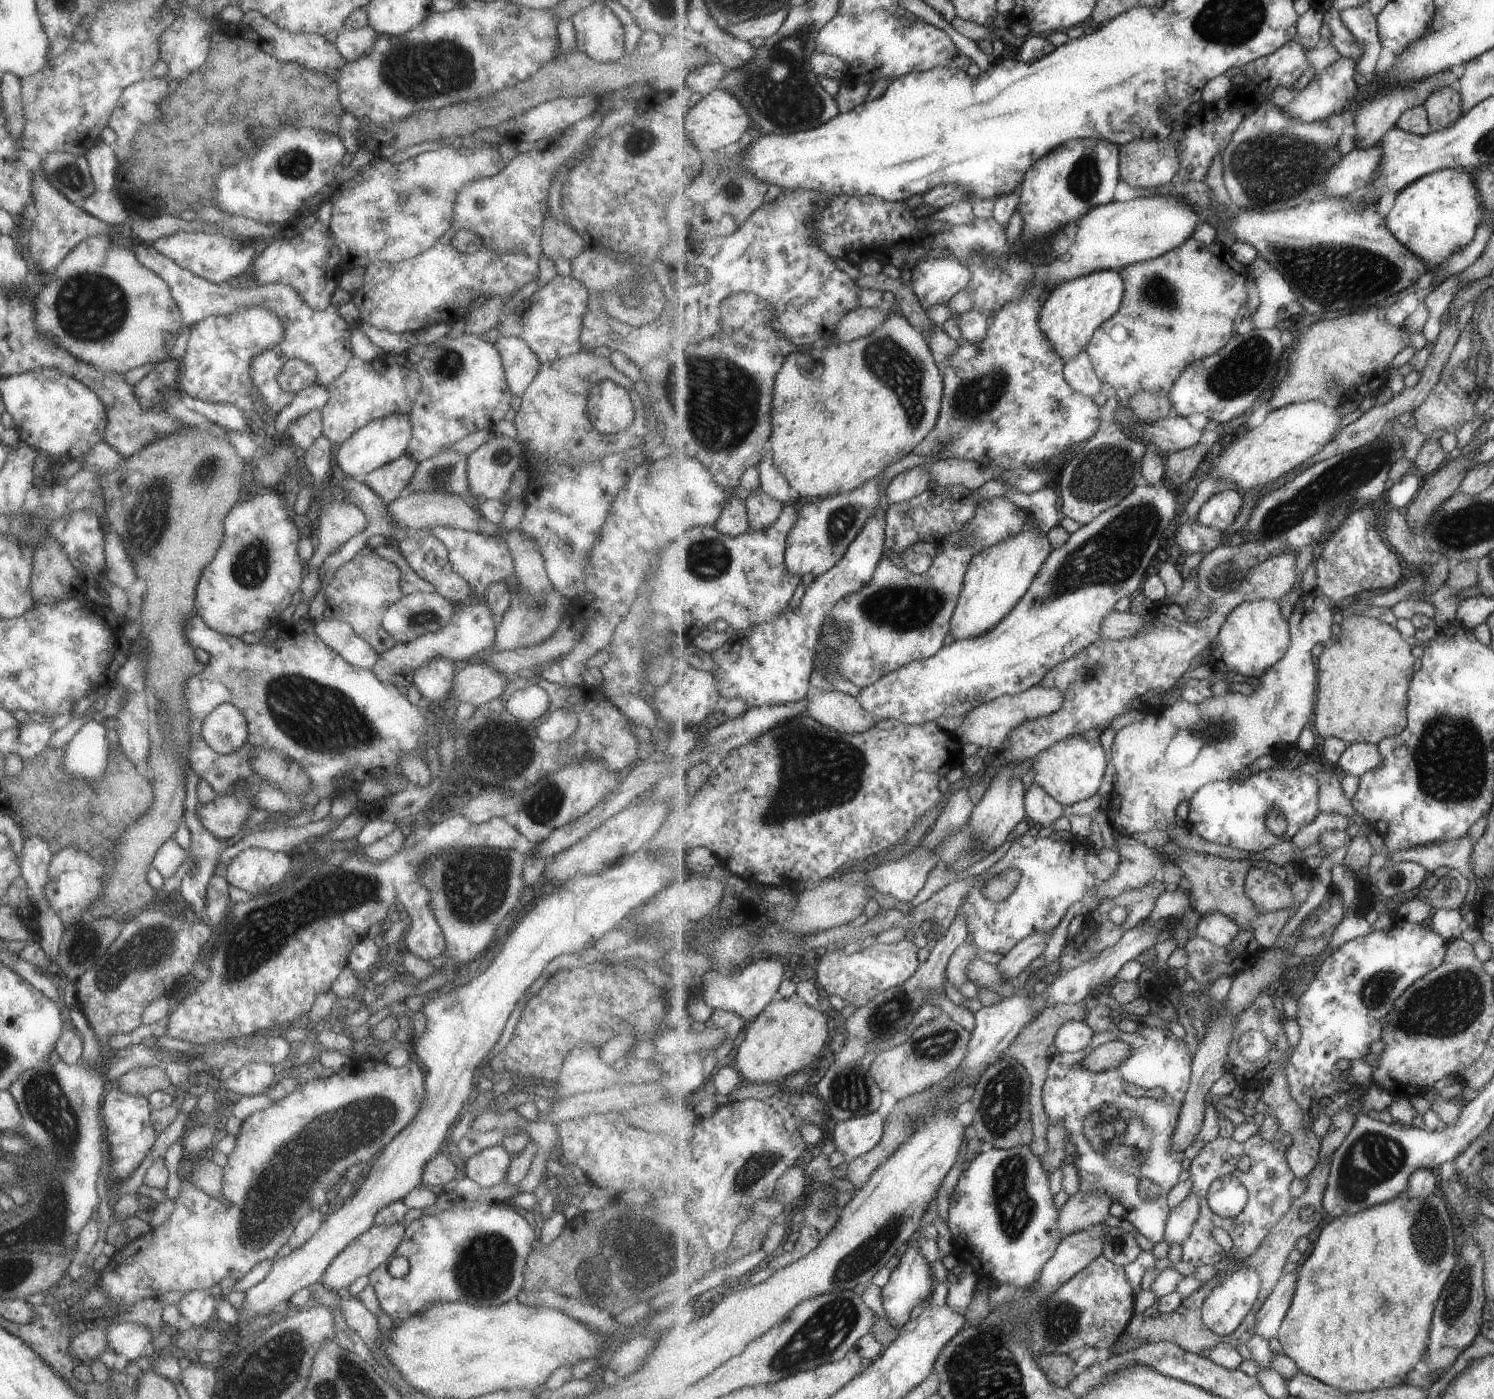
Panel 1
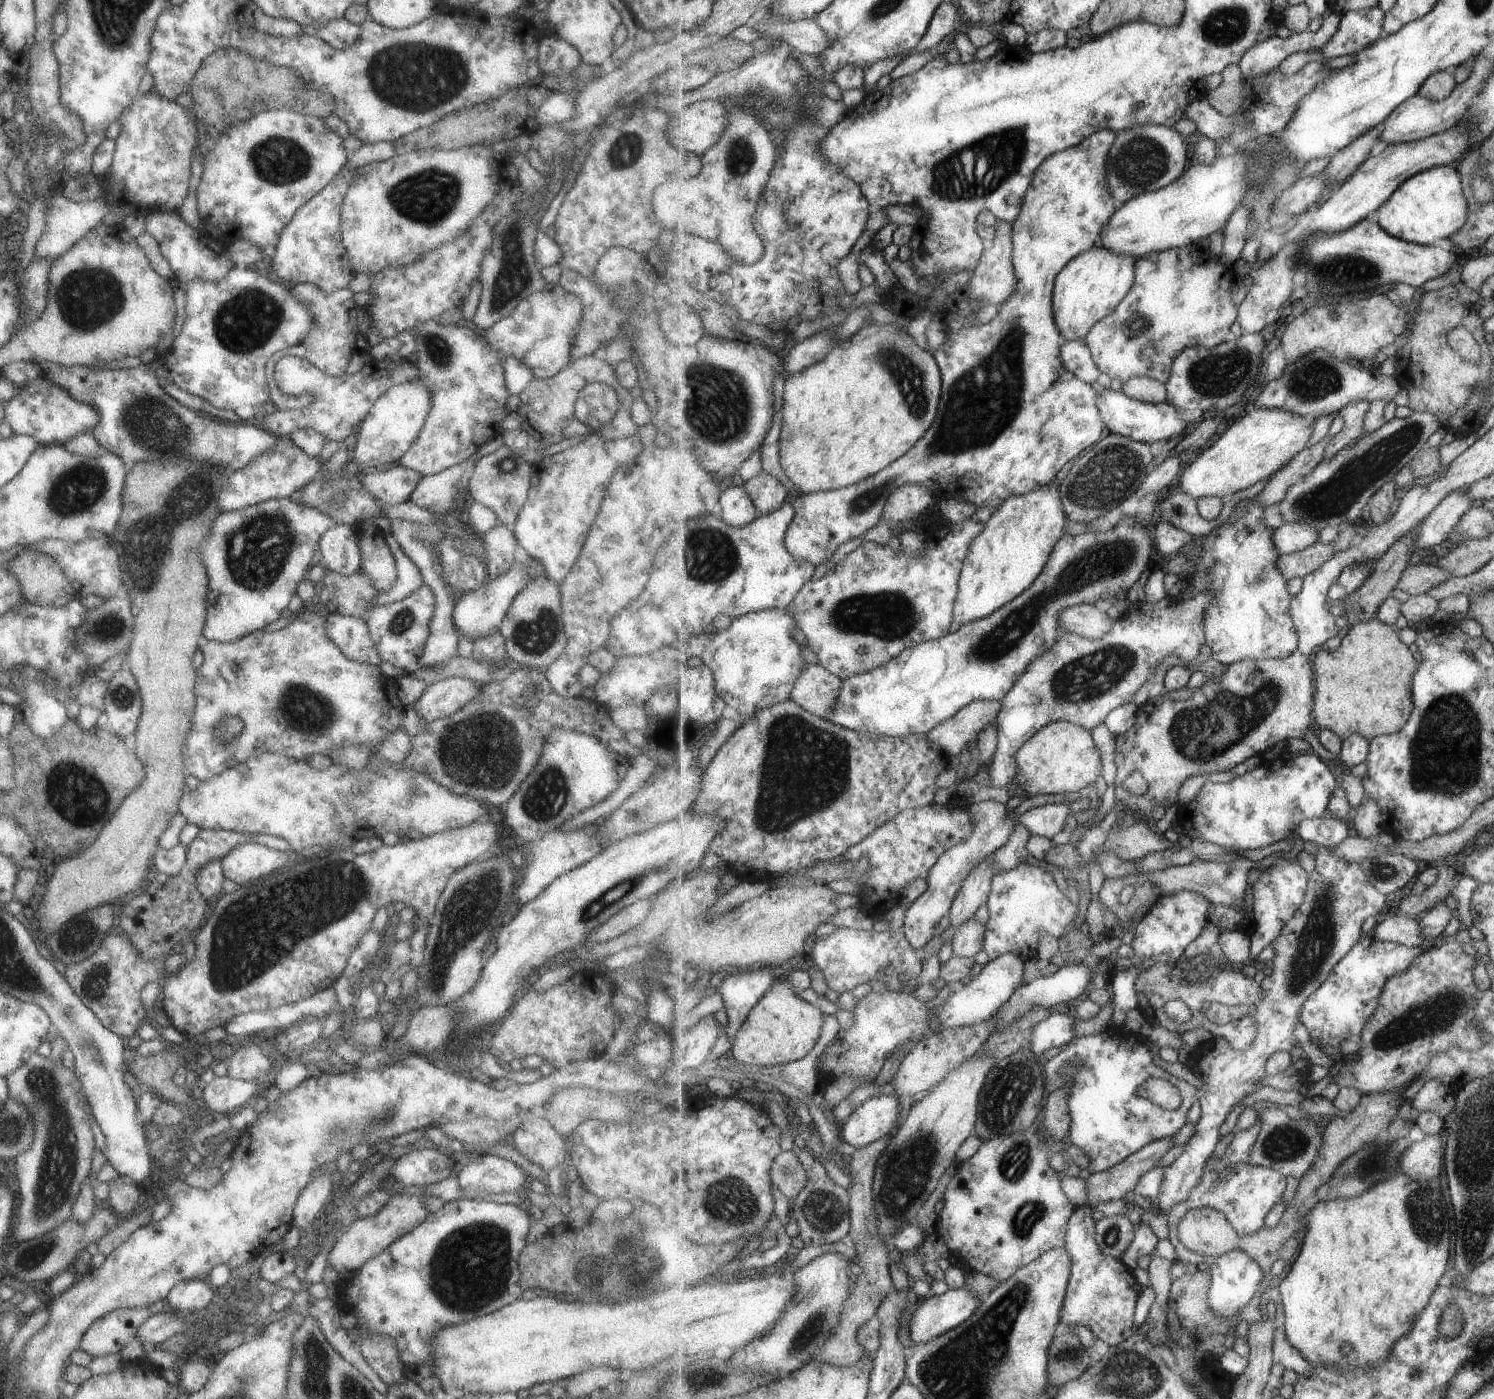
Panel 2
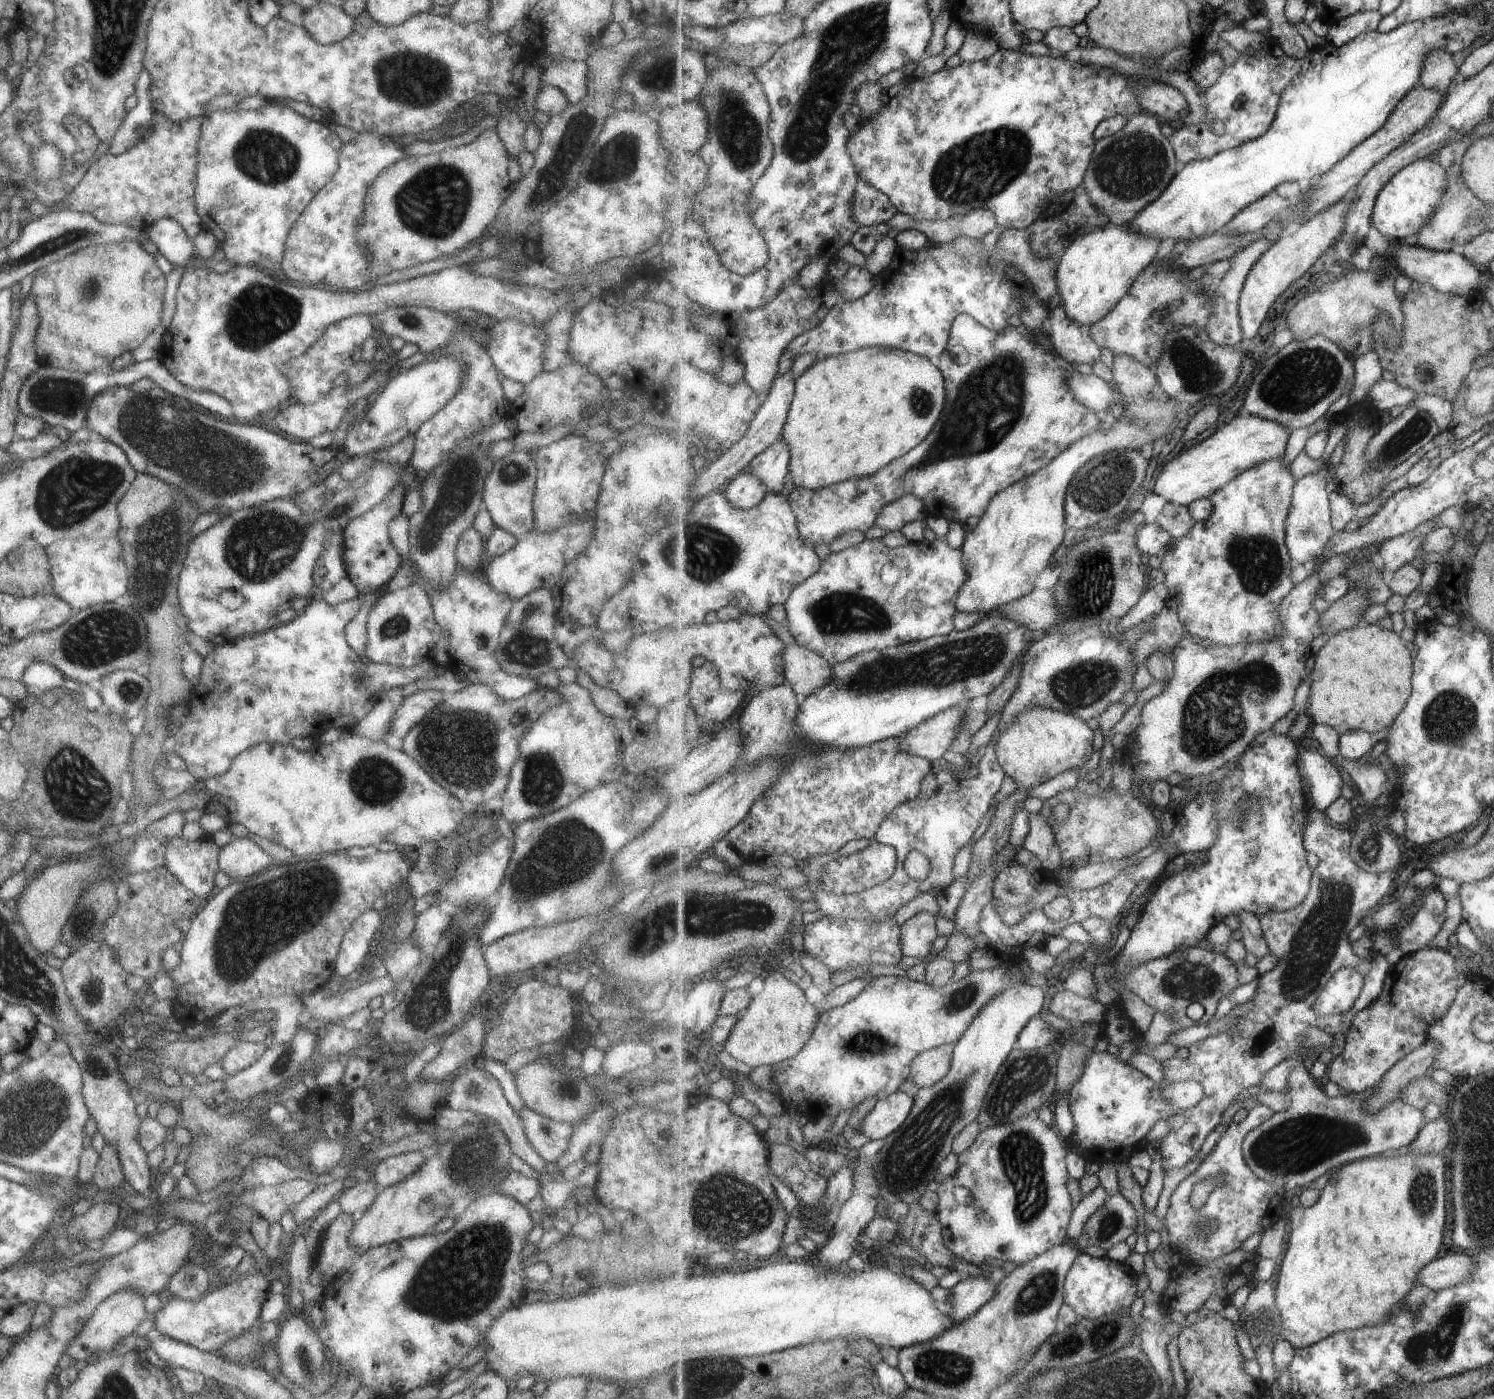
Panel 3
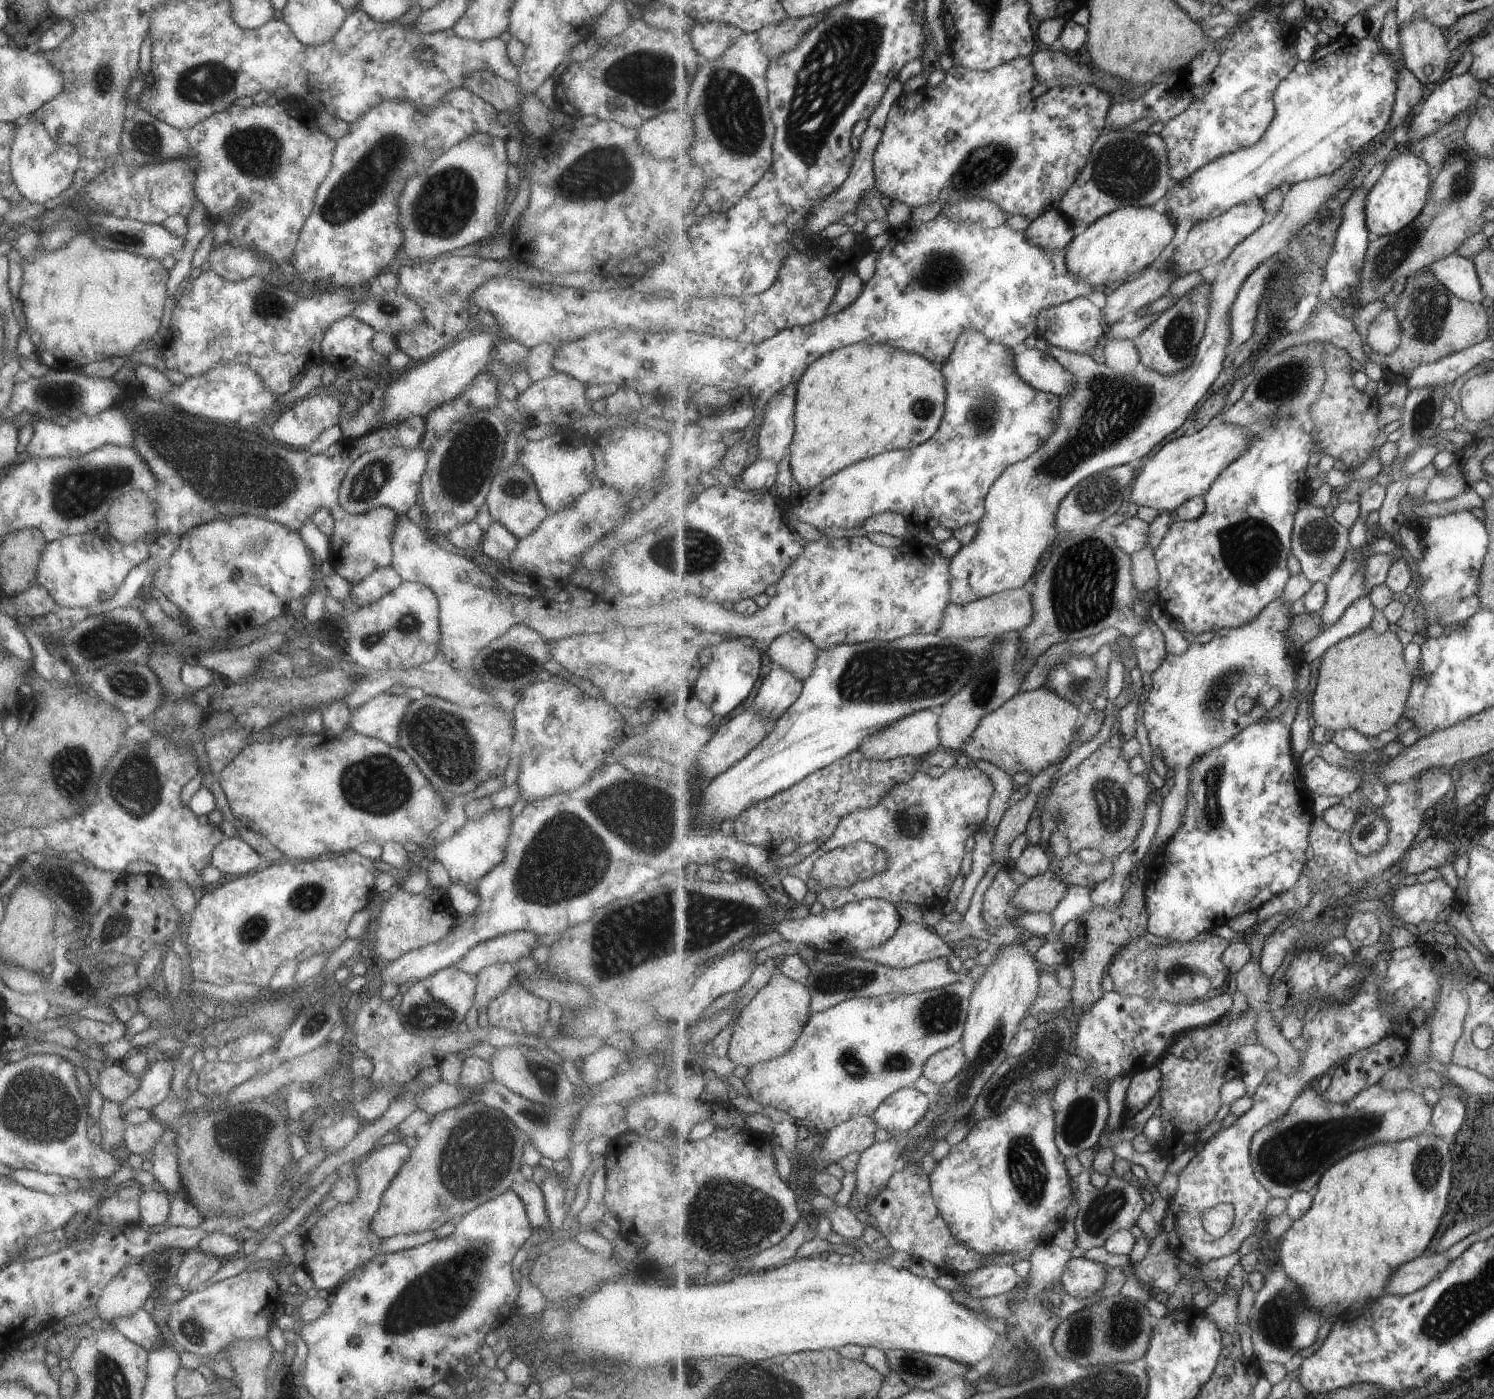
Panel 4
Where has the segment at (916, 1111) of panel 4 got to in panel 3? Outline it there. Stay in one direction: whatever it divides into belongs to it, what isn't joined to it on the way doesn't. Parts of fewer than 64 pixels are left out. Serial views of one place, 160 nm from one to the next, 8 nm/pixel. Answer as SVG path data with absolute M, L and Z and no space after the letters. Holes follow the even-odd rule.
M897 1092L888 1098L881 1099L874 1110L865 1118L863 1135L873 1140L884 1140L891 1136L907 1122L915 1106L915 1096Z

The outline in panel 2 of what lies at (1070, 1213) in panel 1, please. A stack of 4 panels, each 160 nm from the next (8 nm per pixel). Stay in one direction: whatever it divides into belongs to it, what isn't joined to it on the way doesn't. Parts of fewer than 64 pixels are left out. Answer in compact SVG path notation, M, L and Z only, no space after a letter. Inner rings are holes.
M1173 1136L1162 1138L1161 1140L1148 1144L1145 1148L1142 1148L1135 1154L1132 1154L1127 1158L1127 1160L1115 1165L1113 1168L1103 1171L1102 1173L1090 1174L1085 1180L1088 1201L1084 1205L1095 1210L1100 1209L1098 1204L1102 1202L1129 1199L1130 1196L1133 1195L1133 1190L1137 1188L1137 1184L1139 1184L1141 1176L1143 1176L1143 1174L1147 1174L1149 1170L1157 1168L1157 1166L1161 1164L1161 1160L1167 1156L1167 1152L1173 1148L1174 1144Z

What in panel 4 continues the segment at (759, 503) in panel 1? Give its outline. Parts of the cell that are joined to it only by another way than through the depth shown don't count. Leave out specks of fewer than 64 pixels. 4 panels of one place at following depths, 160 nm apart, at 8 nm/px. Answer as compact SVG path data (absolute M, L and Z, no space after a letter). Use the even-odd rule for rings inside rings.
M791 382L768 403L757 439L758 459L779 464L787 458L796 435L796 414L797 382Z

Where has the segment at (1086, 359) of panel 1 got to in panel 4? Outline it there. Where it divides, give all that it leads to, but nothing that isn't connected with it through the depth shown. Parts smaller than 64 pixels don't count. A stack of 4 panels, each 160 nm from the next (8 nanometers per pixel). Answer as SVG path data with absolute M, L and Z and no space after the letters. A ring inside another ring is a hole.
M1077 298L1063 302L1058 306L1047 308L1038 317L1038 333L1044 340L1055 348L1086 354L1097 344L1104 343L1107 336L1107 324L1103 320L1103 310L1095 306L1089 298Z

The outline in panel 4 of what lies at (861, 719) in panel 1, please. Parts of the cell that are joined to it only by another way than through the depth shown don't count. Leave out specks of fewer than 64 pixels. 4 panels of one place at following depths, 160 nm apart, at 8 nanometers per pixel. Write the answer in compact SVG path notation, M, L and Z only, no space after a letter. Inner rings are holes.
M798 631L781 634L767 649L768 656L775 666L787 668L803 681L813 676L817 658L820 656L819 648L813 640Z

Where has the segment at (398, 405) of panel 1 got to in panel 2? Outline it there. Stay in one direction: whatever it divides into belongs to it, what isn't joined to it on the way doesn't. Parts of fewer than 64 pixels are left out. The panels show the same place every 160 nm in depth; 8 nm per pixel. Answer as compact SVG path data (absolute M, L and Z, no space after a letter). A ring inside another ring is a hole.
M287 355L277 360L272 379L277 388L289 397L302 394L312 395L312 401L300 409L275 409L261 417L261 428L274 436L291 436L297 429L309 427L320 432L326 441L334 440L343 444L343 440L355 432L358 424L365 418L371 406L388 388L410 381L418 376L419 364L406 359L398 361L371 361L357 372L343 371L340 375L324 375L317 367L306 363L299 357Z

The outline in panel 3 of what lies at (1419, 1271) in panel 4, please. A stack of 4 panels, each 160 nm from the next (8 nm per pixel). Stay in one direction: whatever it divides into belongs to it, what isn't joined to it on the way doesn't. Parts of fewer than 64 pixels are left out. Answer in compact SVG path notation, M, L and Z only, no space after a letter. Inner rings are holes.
M1449 1252L1446 1257L1429 1262L1421 1272L1417 1272L1419 1276L1417 1284L1435 1291L1451 1288L1461 1284L1469 1276L1473 1266L1475 1266L1473 1255Z

